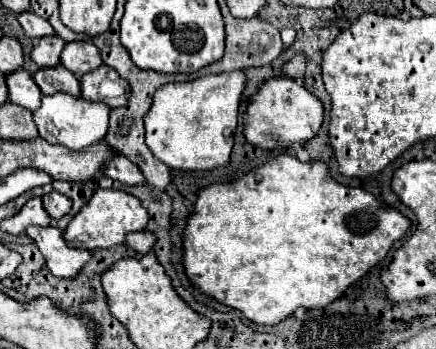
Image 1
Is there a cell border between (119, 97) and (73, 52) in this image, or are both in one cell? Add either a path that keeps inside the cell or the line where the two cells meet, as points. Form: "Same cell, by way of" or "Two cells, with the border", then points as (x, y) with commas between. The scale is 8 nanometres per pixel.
Two cells, with the border (78, 77), (85, 75), (90, 71), (94, 71), (94, 69), (97, 69), (98, 67), (100, 67), (100, 65), (103, 64)

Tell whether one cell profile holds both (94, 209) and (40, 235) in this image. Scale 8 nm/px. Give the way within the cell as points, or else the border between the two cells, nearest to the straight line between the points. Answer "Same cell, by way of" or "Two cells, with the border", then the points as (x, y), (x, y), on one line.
Two cells, with the border (62, 231), (64, 241), (70, 247), (78, 249), (87, 249), (88, 251), (90, 251)

